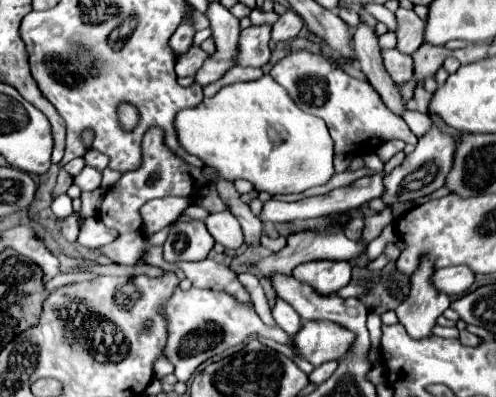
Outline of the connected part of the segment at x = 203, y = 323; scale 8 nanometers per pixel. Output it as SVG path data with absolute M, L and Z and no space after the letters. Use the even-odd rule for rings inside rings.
M176 287L174 295L168 297L168 301L164 301L162 315L166 319L166 329L168 329L164 357L174 365L174 375L180 381L188 381L194 375L196 367L206 359L220 355L228 347L240 345L254 333L262 335L270 331L256 315L252 303L240 303L224 291L212 291L200 287L190 287L188 291Z

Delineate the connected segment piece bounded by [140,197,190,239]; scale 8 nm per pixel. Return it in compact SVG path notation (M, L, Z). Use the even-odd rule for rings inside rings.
M176 197L148 201L148 203L144 205L144 209L140 209L142 227L144 227L146 239L150 239L152 233L156 233L156 231L168 227L172 221L176 221L176 217L180 217L180 213L182 213L188 205L190 205L188 199L176 199Z

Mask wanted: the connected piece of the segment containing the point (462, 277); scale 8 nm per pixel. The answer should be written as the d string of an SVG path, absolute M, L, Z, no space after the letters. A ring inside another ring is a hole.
M466 265L444 267L432 273L432 285L440 289L440 293L448 293L448 297L460 297L470 289L474 281L474 273Z

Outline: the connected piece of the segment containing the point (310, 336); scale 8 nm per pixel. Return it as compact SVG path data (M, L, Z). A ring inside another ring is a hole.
M308 321L292 337L292 349L300 359L318 367L326 361L340 359L348 351L352 337L348 329L330 321Z

